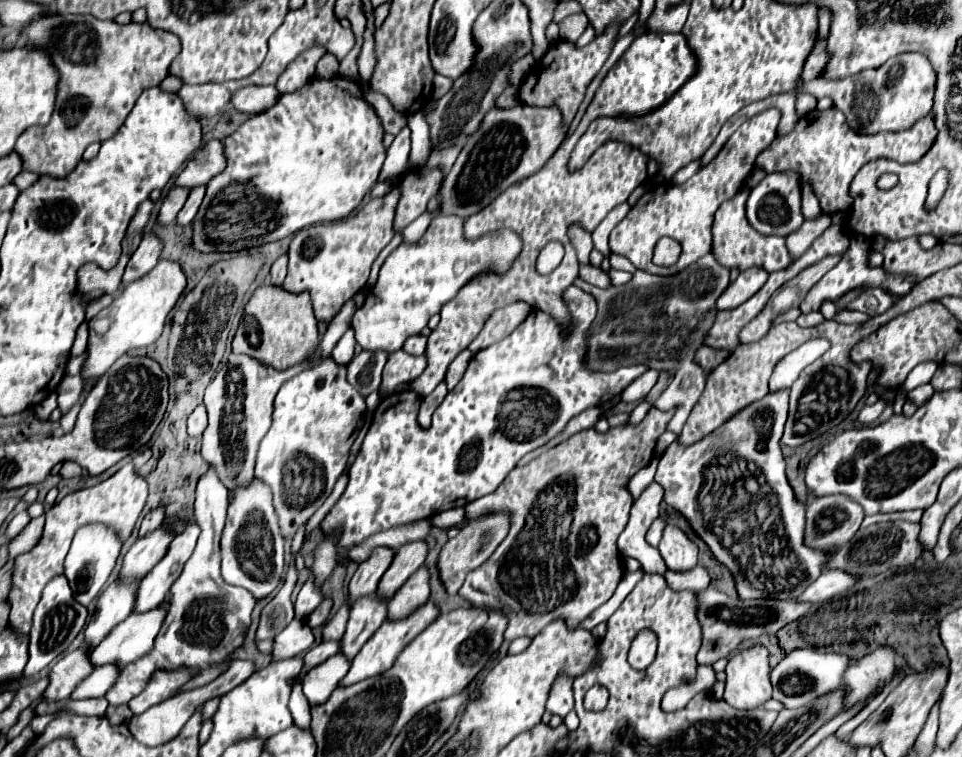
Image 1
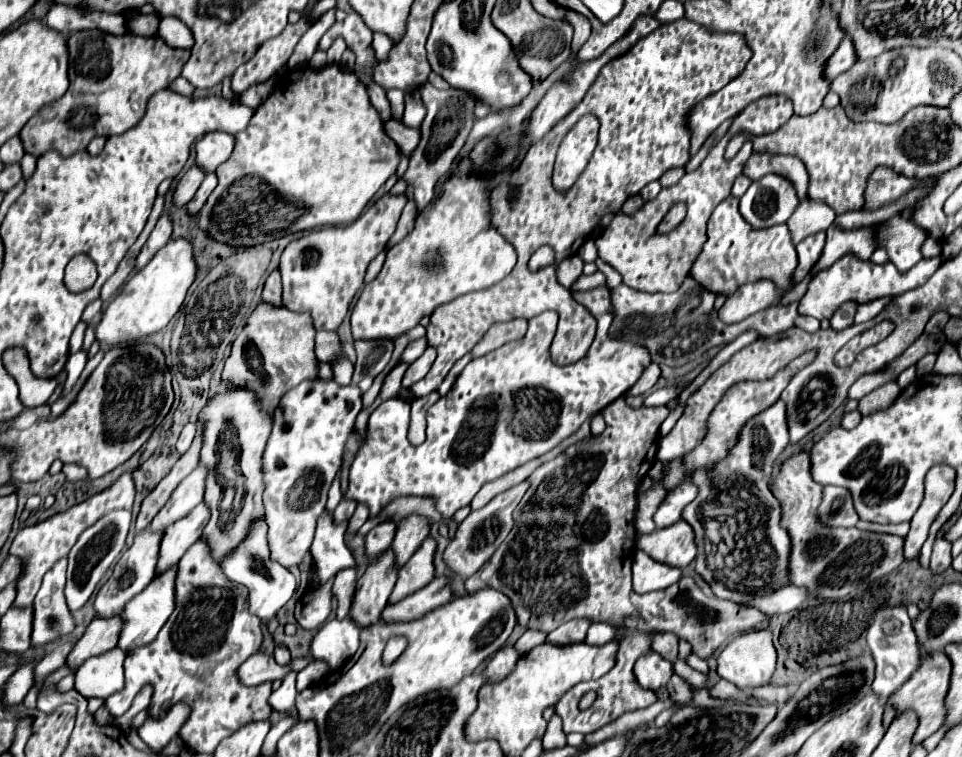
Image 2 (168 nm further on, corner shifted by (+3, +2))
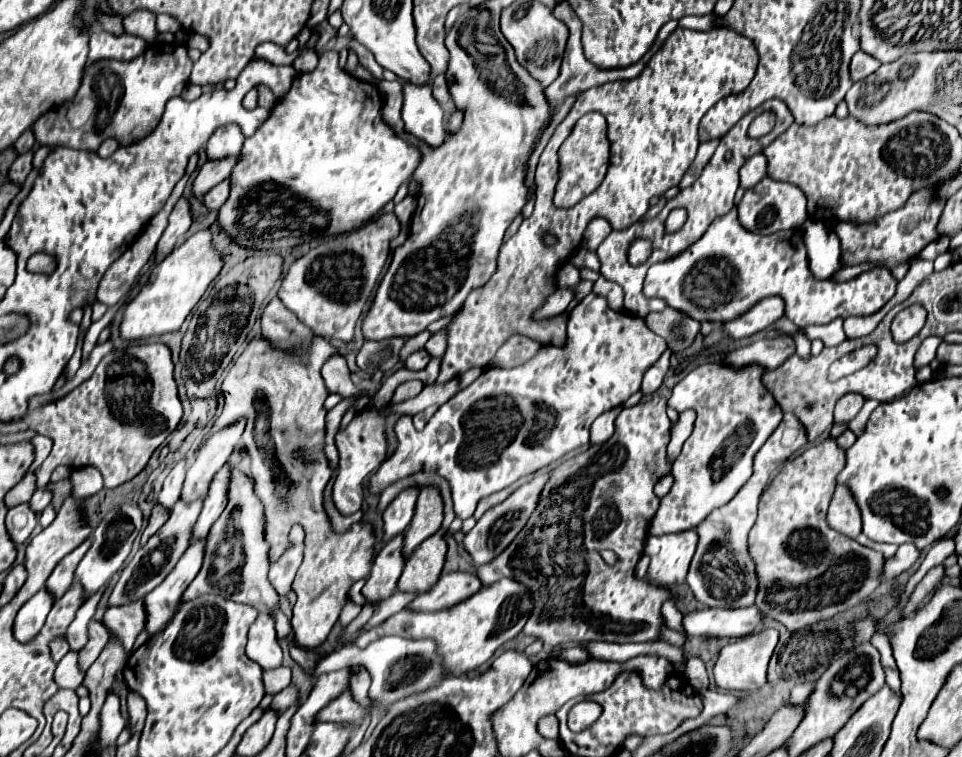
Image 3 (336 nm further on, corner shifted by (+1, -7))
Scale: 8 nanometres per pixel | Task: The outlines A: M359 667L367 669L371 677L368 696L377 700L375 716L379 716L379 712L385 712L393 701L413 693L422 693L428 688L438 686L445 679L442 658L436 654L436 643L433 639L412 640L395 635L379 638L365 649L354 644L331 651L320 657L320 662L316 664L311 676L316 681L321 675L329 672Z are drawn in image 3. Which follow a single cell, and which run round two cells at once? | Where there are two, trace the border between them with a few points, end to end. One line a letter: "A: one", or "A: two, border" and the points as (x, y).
A: one

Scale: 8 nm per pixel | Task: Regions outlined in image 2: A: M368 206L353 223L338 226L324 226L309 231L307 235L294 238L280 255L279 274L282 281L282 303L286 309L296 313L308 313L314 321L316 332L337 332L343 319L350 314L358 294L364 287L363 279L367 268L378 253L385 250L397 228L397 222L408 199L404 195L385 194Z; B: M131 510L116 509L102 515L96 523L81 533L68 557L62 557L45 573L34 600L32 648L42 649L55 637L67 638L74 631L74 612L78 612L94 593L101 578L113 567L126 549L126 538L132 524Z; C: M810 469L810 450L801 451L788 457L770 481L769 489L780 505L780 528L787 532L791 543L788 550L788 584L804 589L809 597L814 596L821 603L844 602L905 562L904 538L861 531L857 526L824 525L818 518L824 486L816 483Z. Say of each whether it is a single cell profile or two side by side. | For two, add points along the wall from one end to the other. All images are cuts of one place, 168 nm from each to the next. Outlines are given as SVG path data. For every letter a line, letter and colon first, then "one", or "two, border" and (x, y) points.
A: one
B: two, border (68, 557), (63, 593), (66, 607), (72, 613)
C: one

